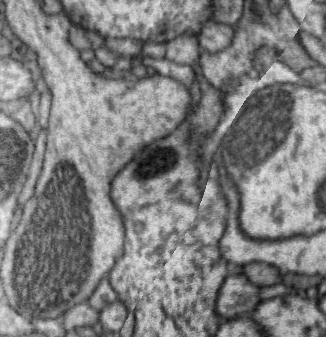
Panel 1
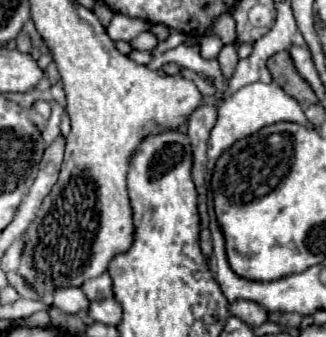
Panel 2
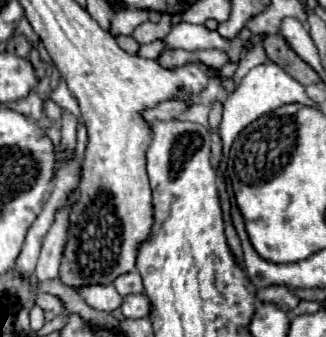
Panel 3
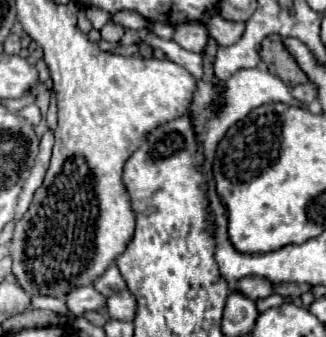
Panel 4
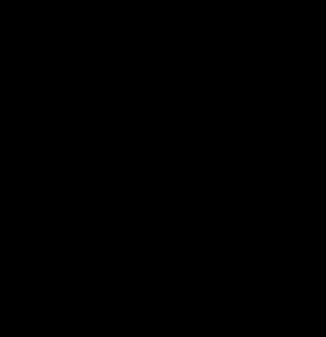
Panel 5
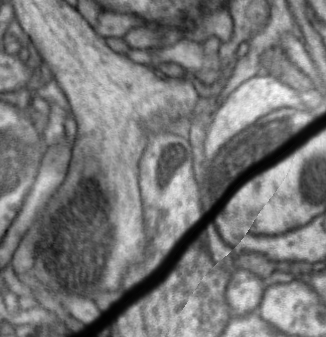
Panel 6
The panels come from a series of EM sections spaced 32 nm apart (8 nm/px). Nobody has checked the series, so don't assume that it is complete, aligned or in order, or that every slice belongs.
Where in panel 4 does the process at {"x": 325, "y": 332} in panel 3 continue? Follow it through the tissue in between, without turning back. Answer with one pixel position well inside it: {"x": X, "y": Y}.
{"x": 291, "y": 332}

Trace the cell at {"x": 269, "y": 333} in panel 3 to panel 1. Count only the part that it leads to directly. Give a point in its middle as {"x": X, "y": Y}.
{"x": 238, "y": 297}

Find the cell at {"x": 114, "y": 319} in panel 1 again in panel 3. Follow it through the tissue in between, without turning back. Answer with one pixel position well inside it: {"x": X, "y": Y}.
{"x": 133, "y": 307}

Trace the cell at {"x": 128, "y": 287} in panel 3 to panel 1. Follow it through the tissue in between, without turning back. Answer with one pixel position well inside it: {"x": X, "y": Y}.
{"x": 105, "y": 294}

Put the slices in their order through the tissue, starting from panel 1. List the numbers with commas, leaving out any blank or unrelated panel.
1, 4, 2, 6, 3

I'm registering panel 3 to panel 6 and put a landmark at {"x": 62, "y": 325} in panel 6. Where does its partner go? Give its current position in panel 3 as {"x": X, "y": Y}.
{"x": 86, "y": 322}

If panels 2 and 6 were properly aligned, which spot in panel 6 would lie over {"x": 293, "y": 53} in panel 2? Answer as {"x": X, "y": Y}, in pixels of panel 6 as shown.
{"x": 291, "y": 47}

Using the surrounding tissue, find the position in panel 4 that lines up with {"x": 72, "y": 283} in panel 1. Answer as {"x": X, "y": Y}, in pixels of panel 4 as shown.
{"x": 81, "y": 266}

